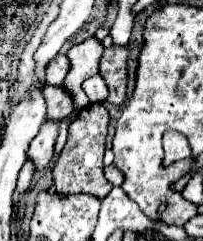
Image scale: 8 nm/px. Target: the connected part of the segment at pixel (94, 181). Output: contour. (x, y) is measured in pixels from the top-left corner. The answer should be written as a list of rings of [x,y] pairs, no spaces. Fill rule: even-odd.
[[[89,104],[85,106],[79,116],[69,126],[69,138],[65,148],[61,150],[55,166],[53,166],[53,186],[57,194],[91,194],[95,198],[105,198],[113,188],[103,174],[103,152],[105,152],[105,138],[107,138],[109,114],[103,104]]]

